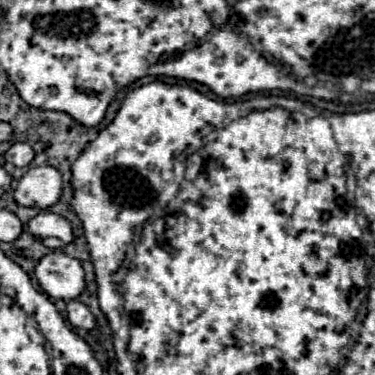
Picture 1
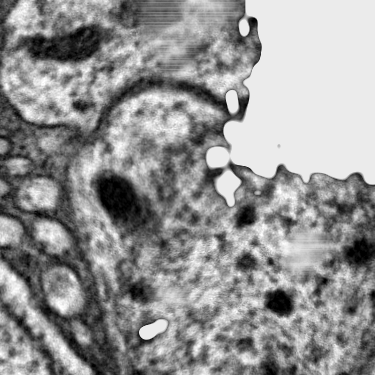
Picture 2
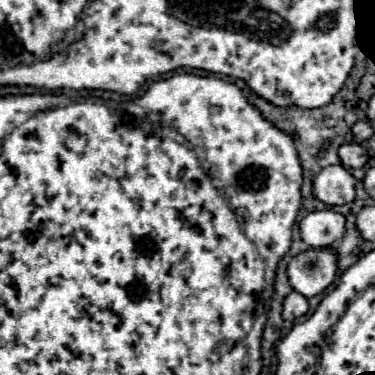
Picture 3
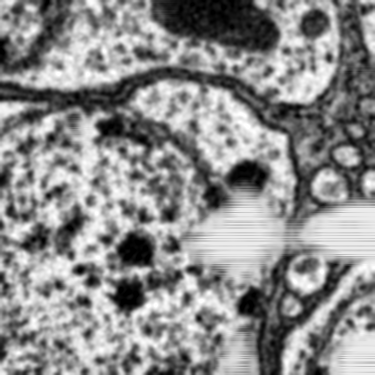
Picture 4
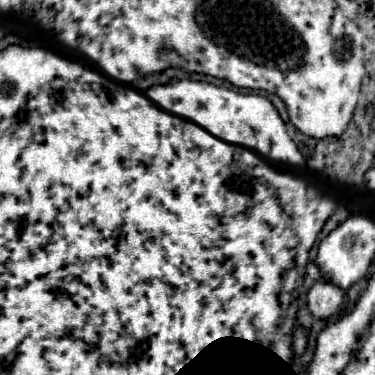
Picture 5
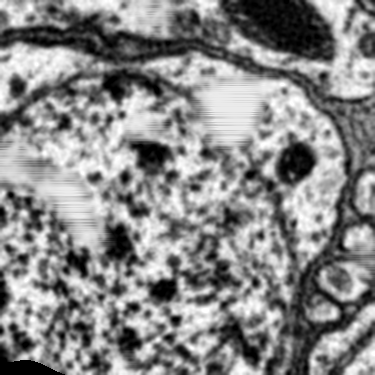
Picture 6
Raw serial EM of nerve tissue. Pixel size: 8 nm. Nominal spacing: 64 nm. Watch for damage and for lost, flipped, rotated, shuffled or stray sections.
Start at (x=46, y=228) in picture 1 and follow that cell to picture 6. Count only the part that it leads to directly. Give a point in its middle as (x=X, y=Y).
(x=361, y=240)

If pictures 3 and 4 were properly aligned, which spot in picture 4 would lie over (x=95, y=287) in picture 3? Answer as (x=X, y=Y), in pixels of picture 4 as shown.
(x=88, y=293)

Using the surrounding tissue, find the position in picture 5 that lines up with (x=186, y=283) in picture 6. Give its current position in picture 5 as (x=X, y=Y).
(x=184, y=283)

